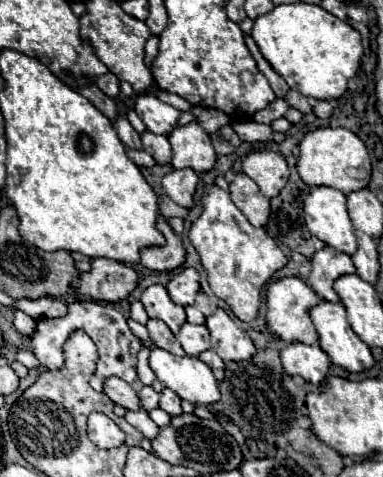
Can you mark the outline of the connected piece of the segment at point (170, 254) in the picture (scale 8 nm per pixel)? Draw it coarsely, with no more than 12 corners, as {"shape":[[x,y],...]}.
{"shape":[[164,216],[156,228],[166,236],[164,246],[140,250],[140,264],[170,272],[184,264],[182,238]]}

